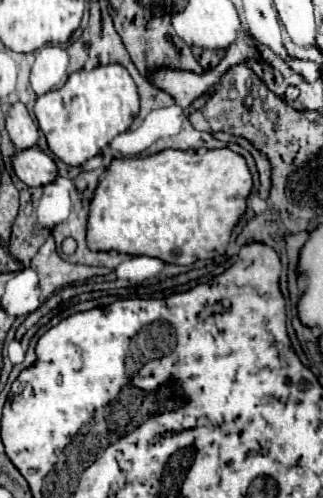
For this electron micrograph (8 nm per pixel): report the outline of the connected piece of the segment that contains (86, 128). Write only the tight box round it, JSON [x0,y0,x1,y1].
[34,64,138,166]

